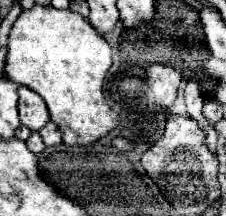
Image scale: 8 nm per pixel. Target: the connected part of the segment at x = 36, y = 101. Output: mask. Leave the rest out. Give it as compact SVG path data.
M20 87L18 93L20 93L18 111L20 111L22 125L26 125L32 131L42 129L50 121L50 113L46 109L44 99L38 97L38 93L32 91L32 89L28 89L28 87Z

